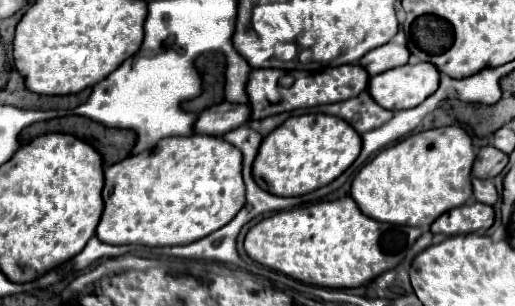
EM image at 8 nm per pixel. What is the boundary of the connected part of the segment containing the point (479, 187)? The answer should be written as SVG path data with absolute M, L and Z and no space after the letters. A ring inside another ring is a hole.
M472 174L471 182L476 202L488 204L488 206L494 206L498 202L498 192L496 192L496 186L494 186L494 178L478 178L478 176Z

